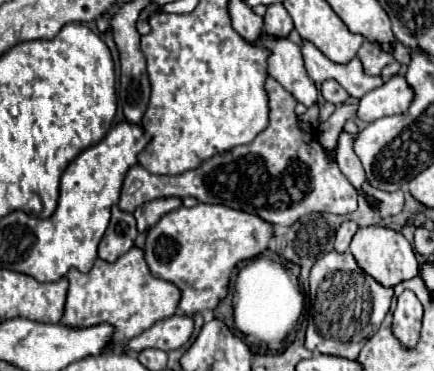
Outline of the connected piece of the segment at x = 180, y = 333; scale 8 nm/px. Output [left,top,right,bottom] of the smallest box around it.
[125,313,193,353]

